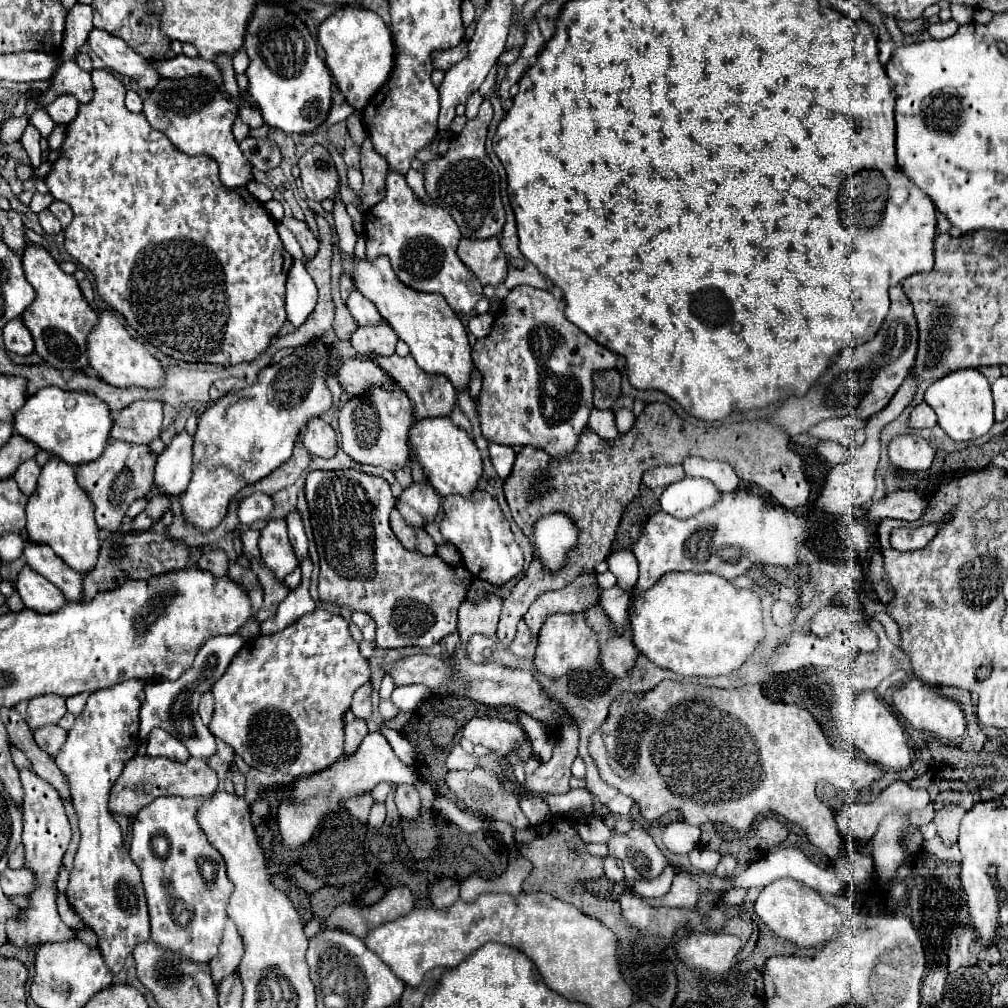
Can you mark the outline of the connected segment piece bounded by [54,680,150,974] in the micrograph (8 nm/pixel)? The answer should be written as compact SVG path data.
M128 680L122 684L116 684L114 688L106 688L106 692L94 692L90 694L82 714L76 718L74 726L68 730L68 740L64 748L56 754L58 768L66 774L70 792L72 792L72 804L78 814L80 822L80 846L74 858L74 870L70 874L68 884L68 902L72 908L84 918L86 924L98 934L100 938L100 952L110 968L112 974L118 974L124 968L124 960L128 954L132 954L134 946L140 942L146 942L150 938L150 924L148 924L148 910L146 910L146 898L142 888L142 878L138 866L132 862L128 850L122 844L122 832L118 822L112 818L108 810L108 794L116 778L120 776L124 764L136 756L138 748L138 712L140 712L140 700L138 694L144 690L142 680Z

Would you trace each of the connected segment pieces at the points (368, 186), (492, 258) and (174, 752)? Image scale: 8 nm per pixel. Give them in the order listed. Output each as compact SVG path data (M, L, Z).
M366 136L366 140L362 142L362 160L360 160L360 168L362 168L362 176L364 176L364 188L360 192L362 204L368 210L372 204L378 204L384 196L384 180L386 180L386 172L388 172L388 162L384 156L380 156L374 146L370 136Z
M466 240L458 244L458 258L482 286L498 286L506 278L506 256L496 240Z
M160 728L152 730L148 736L148 756L164 756L174 762L186 762L190 758L186 746L180 740L174 740L168 732L162 732Z

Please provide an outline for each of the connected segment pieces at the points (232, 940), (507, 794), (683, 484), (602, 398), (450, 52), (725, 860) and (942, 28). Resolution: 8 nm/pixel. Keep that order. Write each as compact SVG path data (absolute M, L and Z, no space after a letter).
M228 918L218 958L214 958L210 962L214 982L218 984L218 980L222 980L224 976L228 976L230 972L234 972L238 968L242 956L244 956L244 940L242 940L238 928L234 926L234 922Z
M478 766L468 772L466 770L450 770L446 774L446 786L458 800L466 802L468 810L472 810L474 814L492 816L494 820L508 822L514 828L528 828L528 820L524 818L524 814L520 810L520 784L516 780L512 782L496 772L490 772L482 766Z
M684 478L664 488L660 506L666 514L680 520L692 518L702 510L712 508L722 498L722 492L710 480Z
M602 370L592 374L594 382L594 406L610 410L616 398L620 396L620 372L618 370Z
M466 40L454 48L448 48L448 50L438 50L438 52L432 52L432 68L434 70L450 70L452 64L460 62L462 58L466 56Z
M726 854L726 856L722 856L722 860L720 860L718 868L714 870L714 876L718 876L718 878L726 880L726 878L730 878L730 876L734 874L734 868L736 868L736 858Z
M948 20L948 22L938 22L934 26L928 26L928 34L934 38L934 40L944 40L944 38L950 38L954 32L958 30L958 24L954 20Z

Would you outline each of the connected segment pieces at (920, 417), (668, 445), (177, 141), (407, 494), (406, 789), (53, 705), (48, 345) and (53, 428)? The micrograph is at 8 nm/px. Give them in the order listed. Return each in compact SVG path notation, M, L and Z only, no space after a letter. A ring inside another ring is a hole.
M926 402L916 404L910 414L910 426L912 428L934 428L936 426L936 412Z
M654 402L642 410L634 428L628 434L622 434L618 440L602 440L590 428L584 428L574 452L566 458L552 458L540 448L522 446L516 454L514 468L502 486L516 524L526 536L530 536L532 524L540 516L566 512L576 520L582 536L578 542L578 552L570 556L570 564L558 576L550 576L538 560L532 560L522 580L516 582L510 596L504 600L496 630L500 644L506 648L512 644L516 624L540 594L564 588L580 574L580 570L594 570L596 564L606 560L620 524L620 516L626 504L638 494L642 474L650 468L680 464L692 454L708 460L722 460L736 470L740 480L760 486L786 510L804 506L810 486L802 474L800 456L792 454L788 442L790 438L770 424L740 422L704 428L682 420L668 404Z
M186 76L182 80L160 80L156 88L144 98L144 116L152 128L164 132L170 142L188 156L206 154L220 166L220 180L228 188L240 188L252 180L252 166L240 152L238 142L232 136L232 126L238 118L238 102L226 96L226 90L218 90L214 82L204 76Z
M412 484L396 500L396 510L408 526L424 528L434 522L440 508L440 498L430 484Z
M398 784L394 790L394 798L396 798L396 806L402 818L416 818L418 810L420 810L420 798L414 786L410 784Z
M54 694L32 698L28 704L28 712L26 712L28 728L36 730L48 724L56 724L66 714L64 702L66 700L62 696L54 696Z
M26 244L22 252L22 266L26 280L36 290L36 300L22 314L26 328L32 332L36 354L54 368L82 370L84 366L88 366L86 336L90 334L90 326L96 324L96 312L84 300L76 278L66 274L42 246Z
M46 386L36 394L28 396L26 404L14 414L14 430L30 442L36 442L42 450L60 456L64 462L78 466L96 460L106 444L112 430L110 408L96 394L90 392L68 392L58 386ZM64 430L64 438L58 434Z

